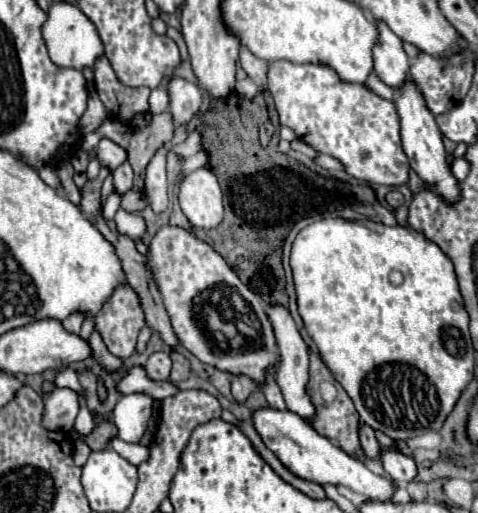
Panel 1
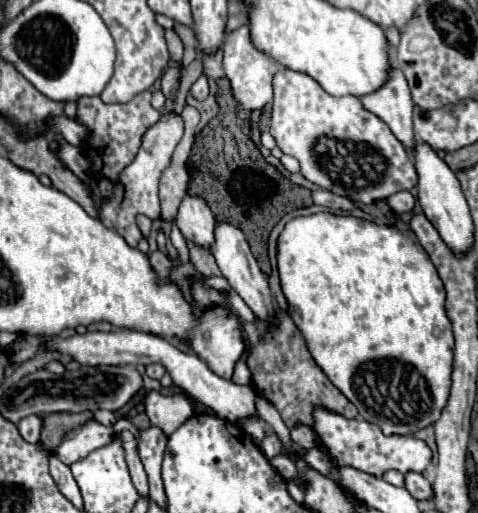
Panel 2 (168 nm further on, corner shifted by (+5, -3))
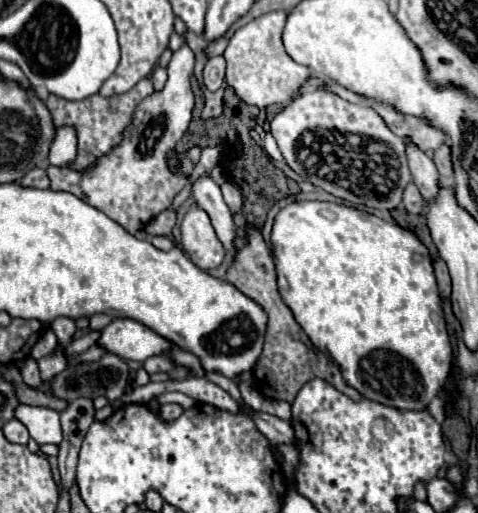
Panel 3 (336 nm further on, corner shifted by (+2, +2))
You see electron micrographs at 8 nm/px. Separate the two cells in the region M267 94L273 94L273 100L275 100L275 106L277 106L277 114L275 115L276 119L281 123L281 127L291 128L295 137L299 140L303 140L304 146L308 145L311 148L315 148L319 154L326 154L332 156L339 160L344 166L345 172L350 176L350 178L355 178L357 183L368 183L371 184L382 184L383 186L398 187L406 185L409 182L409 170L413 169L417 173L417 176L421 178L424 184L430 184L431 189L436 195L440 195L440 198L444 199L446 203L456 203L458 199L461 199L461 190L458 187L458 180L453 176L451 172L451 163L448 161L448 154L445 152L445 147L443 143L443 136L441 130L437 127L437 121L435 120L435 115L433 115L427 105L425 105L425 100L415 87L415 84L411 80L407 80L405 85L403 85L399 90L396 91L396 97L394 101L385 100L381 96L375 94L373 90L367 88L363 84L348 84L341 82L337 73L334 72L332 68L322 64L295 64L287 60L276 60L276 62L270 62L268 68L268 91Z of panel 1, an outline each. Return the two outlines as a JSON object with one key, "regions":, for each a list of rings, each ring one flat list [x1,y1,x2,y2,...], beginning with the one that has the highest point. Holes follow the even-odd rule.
{"regions":[[[276,60,276,62,269,63,267,94,273,94,273,100,275,100,275,106,277,106,277,114,279,114,275,116,276,119,279,120,279,123,281,123,281,127,291,128,295,137,305,142,304,146,309,144,309,146,315,148,319,154,326,154,339,160,339,162,343,164,345,172,350,178,355,178,357,183,370,182,371,184,382,184,383,186,396,188,398,186,403,186,404,184,406,185,407,182,409,182,409,170,412,168,410,167,409,159,407,159,407,156,403,151,400,118,398,118,397,107,395,106,394,101,381,98,381,96,375,94,373,90,370,90,370,88,367,88,367,86,363,84,348,84,341,82,339,77,337,77,337,73,328,66,310,63,295,64,287,60]],[[407,80,405,85,396,91,394,104,400,118,403,151,409,159,410,167,424,184,430,184,430,191,440,195,444,202,456,203,461,199,461,190,458,187,457,178,451,172,452,164,448,161,448,154,445,152,441,130,437,127,435,115,429,111,421,92,411,80]]]}

